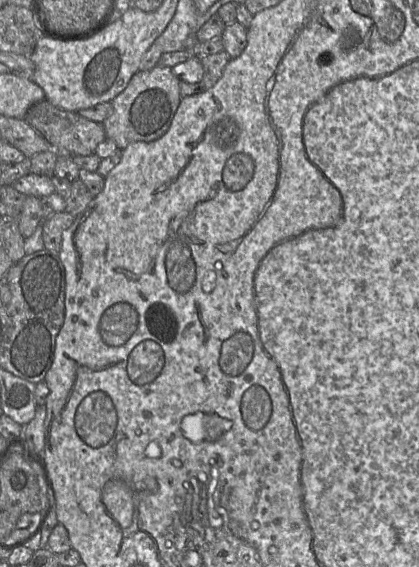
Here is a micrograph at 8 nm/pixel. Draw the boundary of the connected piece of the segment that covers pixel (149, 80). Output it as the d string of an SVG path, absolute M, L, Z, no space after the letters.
M156 65L148 71L138 71L133 75L127 87L112 101L112 111L102 123L106 139L112 140L118 150L124 150L128 145L144 141L150 142L160 138L169 129L171 121L180 104L180 81L171 71L170 67Z

